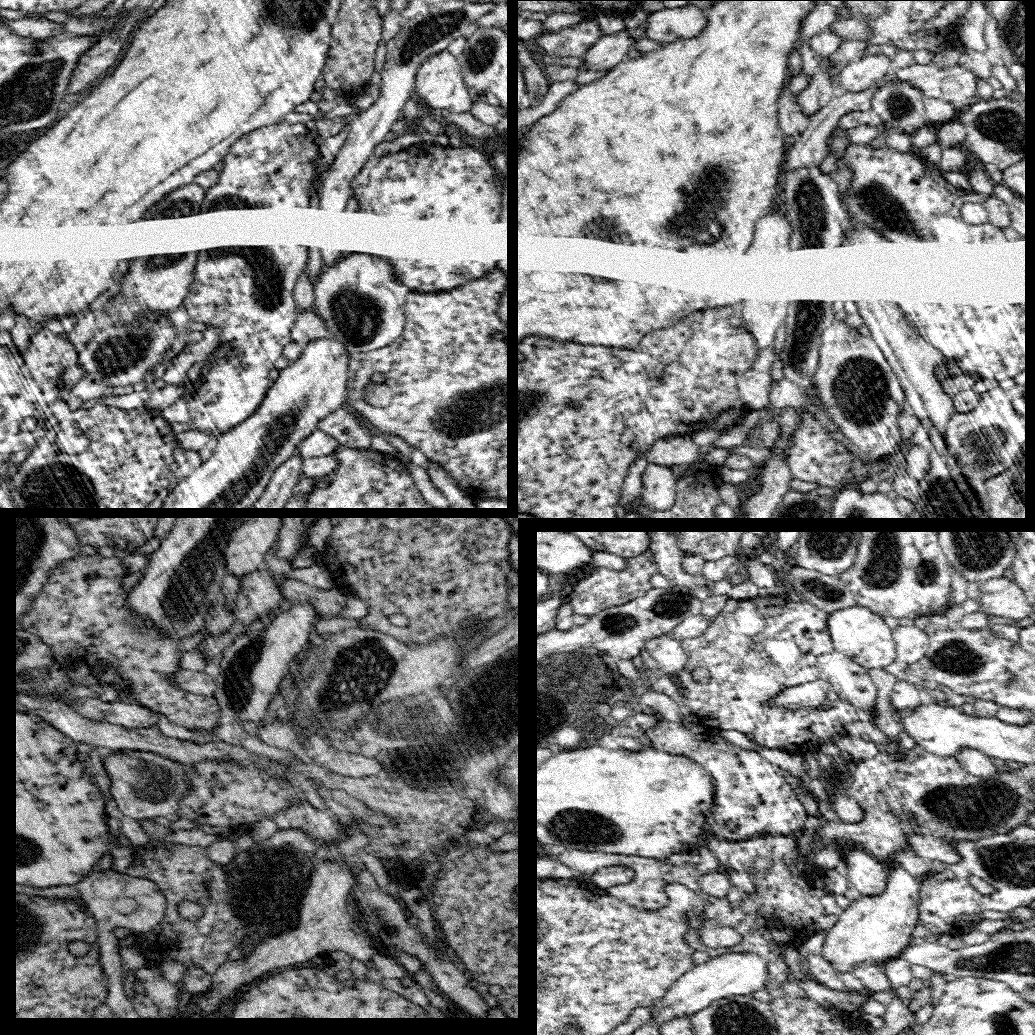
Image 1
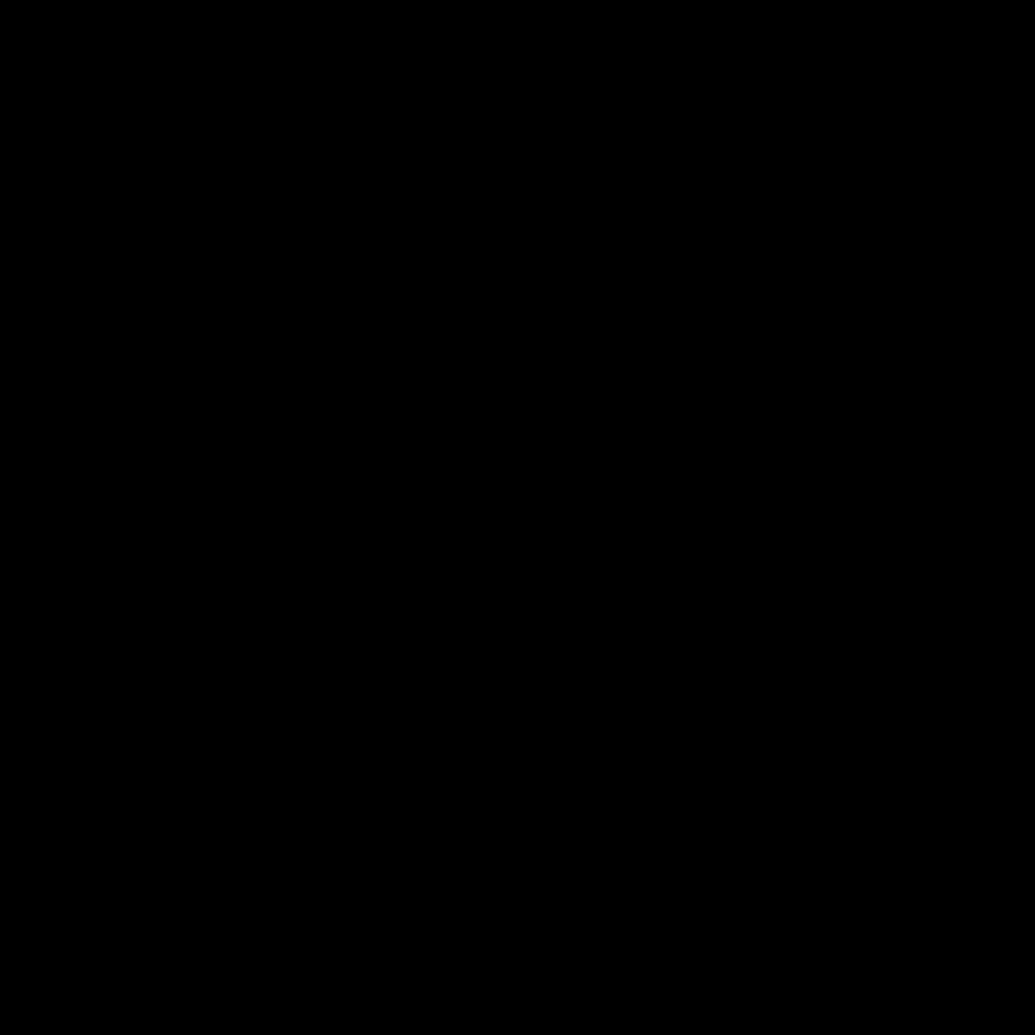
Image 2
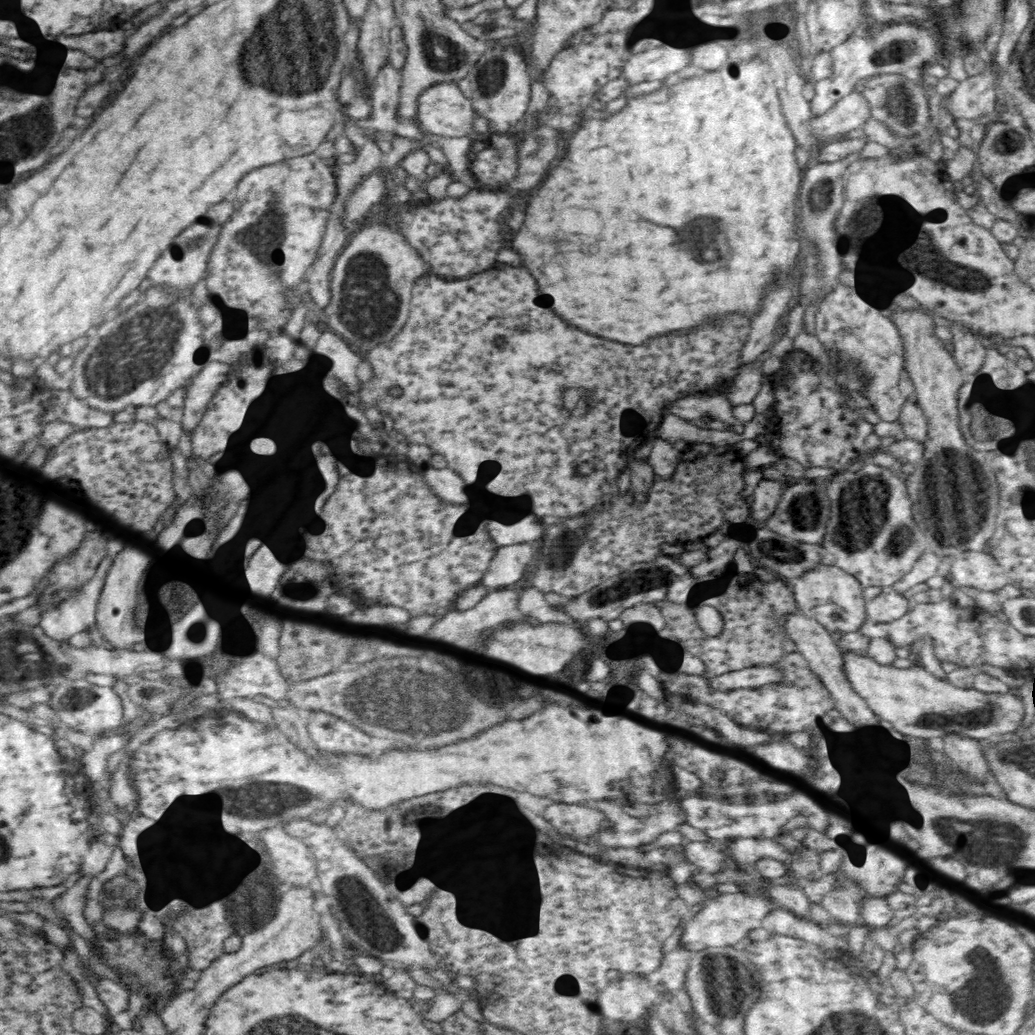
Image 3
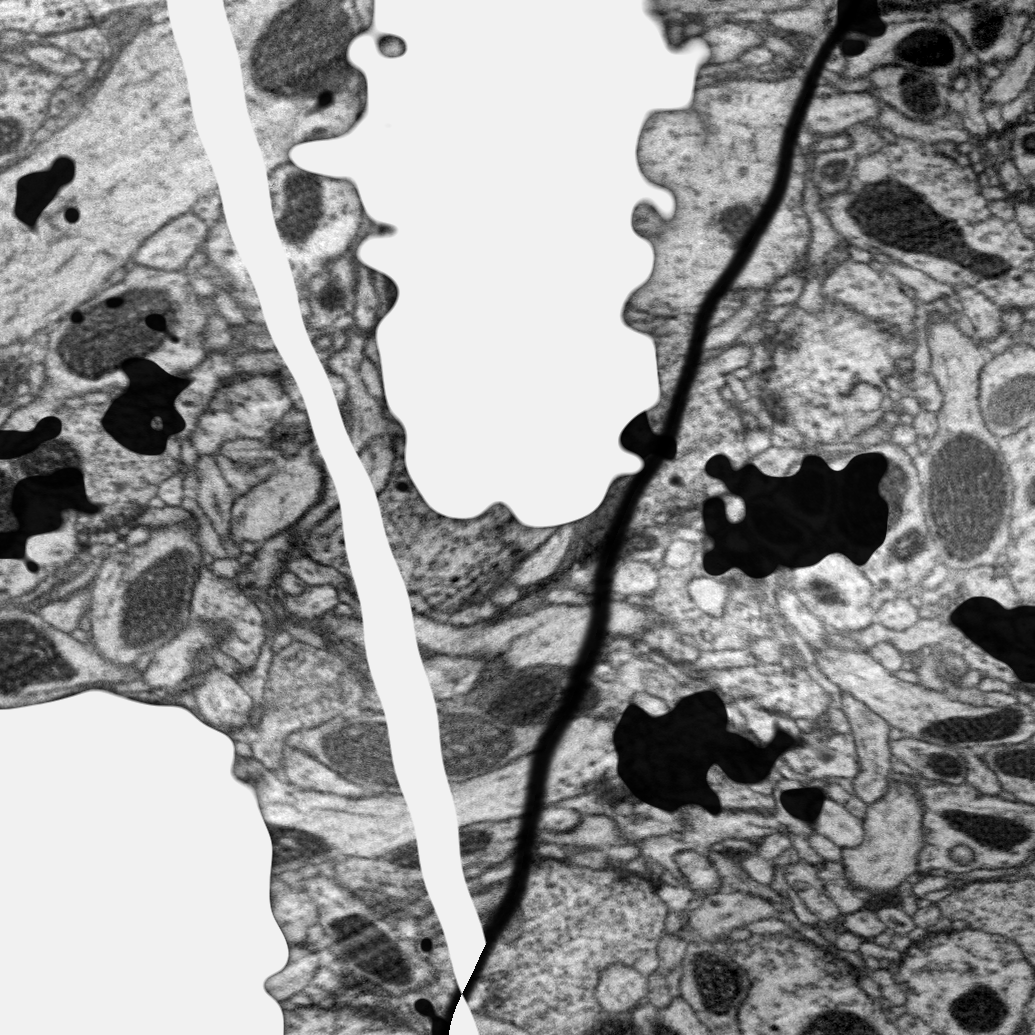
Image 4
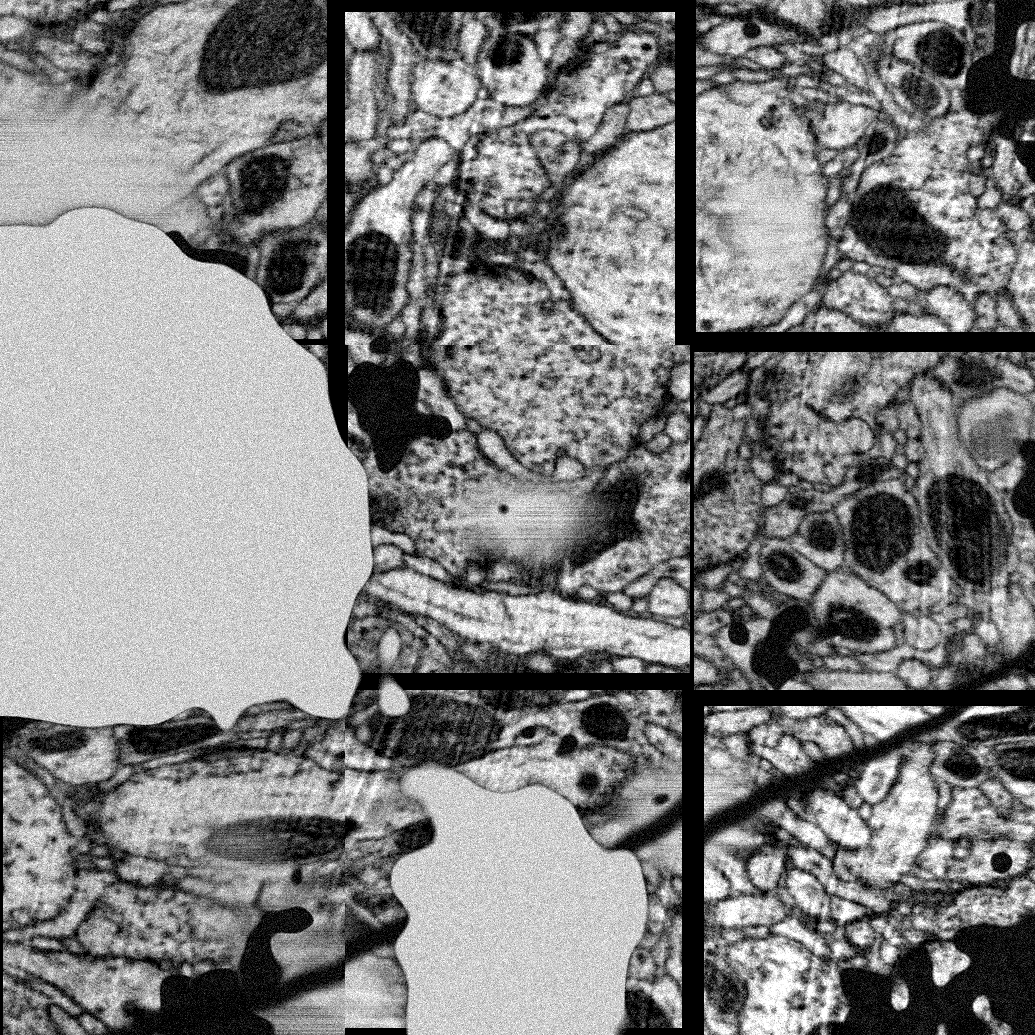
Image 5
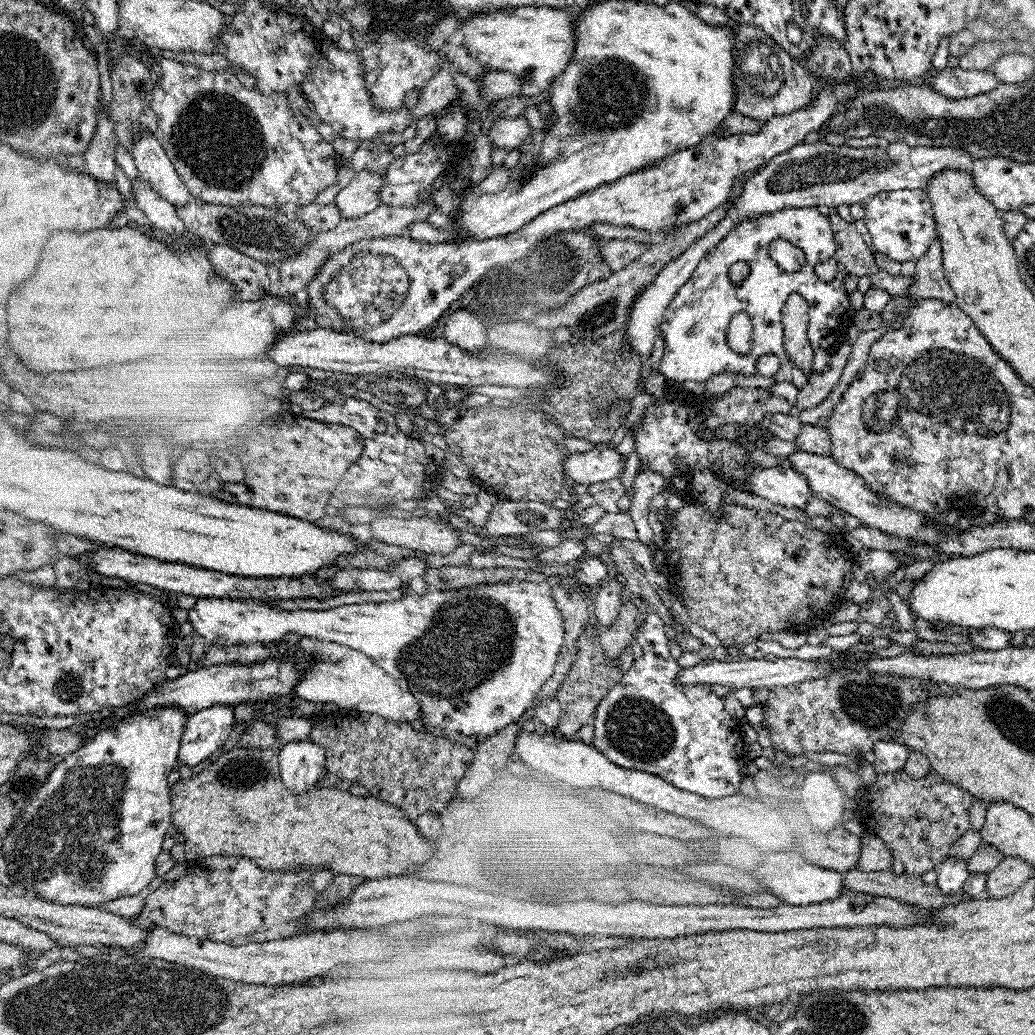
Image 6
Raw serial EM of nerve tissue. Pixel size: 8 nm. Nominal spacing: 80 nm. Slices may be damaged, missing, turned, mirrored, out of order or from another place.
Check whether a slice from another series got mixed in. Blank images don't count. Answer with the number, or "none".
6

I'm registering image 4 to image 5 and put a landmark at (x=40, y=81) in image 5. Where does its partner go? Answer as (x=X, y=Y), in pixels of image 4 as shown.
(x=40, y=90)

